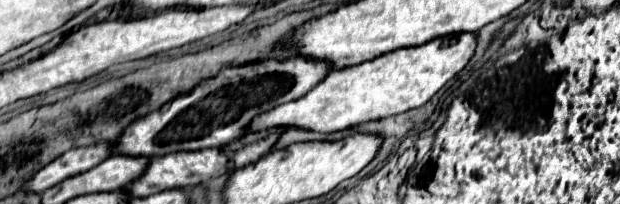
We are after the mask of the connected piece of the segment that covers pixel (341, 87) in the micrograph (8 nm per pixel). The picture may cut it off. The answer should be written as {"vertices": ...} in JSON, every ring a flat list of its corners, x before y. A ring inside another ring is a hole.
{"vertices":[[447,34,443,38,433,38,423,46,393,50,357,66,331,70,329,76,303,98,259,114,251,122,249,132,271,126,297,126,317,132,335,132,369,120,379,120,385,116,407,112,411,108,419,108,467,66,467,62,475,54,475,48,477,34]]}

